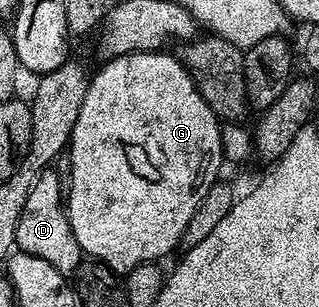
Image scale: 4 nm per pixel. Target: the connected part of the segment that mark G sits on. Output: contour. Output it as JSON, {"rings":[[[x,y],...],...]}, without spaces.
{"rings":[[[161,50],[158,52],[135,52],[134,54],[126,54],[125,56],[115,56],[114,59],[101,63],[101,68],[94,72],[94,75],[88,81],[88,89],[86,90],[86,98],[82,98],[82,110],[78,110],[78,122],[74,122],[74,130],[72,131],[72,139],[70,141],[70,153],[72,156],[72,185],[70,186],[70,196],[66,200],[66,211],[68,213],[68,221],[74,230],[74,238],[78,238],[78,246],[81,253],[87,254],[91,259],[100,261],[101,264],[111,268],[117,274],[127,274],[130,270],[134,270],[134,266],[139,264],[150,264],[153,262],[163,261],[163,256],[167,252],[177,251],[182,234],[186,230],[190,218],[194,218],[194,210],[198,210],[198,206],[202,202],[202,198],[206,198],[206,190],[210,190],[212,184],[217,183],[220,172],[220,164],[225,163],[224,151],[222,150],[222,138],[220,130],[222,127],[221,121],[210,110],[210,106],[206,106],[206,102],[202,98],[200,91],[196,89],[196,84],[192,80],[192,76],[184,65],[180,63],[175,55],[167,56],[167,51]]]}

